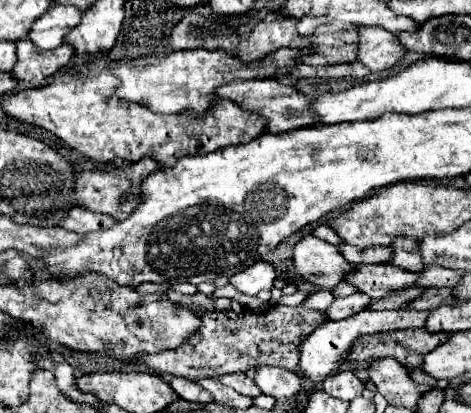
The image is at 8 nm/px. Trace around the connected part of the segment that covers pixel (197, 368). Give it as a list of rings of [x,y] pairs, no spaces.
[[[277,306],[267,312],[255,312],[255,314],[253,312],[235,314],[233,310],[199,310],[199,308],[191,308],[191,312],[201,320],[201,326],[199,326],[199,330],[193,332],[193,336],[189,336],[185,340],[185,344],[181,344],[175,350],[157,352],[157,354],[143,352],[141,356],[137,356],[137,362],[143,362],[149,372],[175,374],[175,376],[183,376],[187,380],[199,380],[203,376],[219,378],[229,372],[245,372],[247,368],[257,368],[259,364],[273,364],[273,366],[281,366],[291,372],[297,372],[297,344],[301,342],[301,336],[307,336],[313,328],[317,328],[319,322],[325,320],[323,312],[307,310],[301,306],[295,306],[295,308]]]

